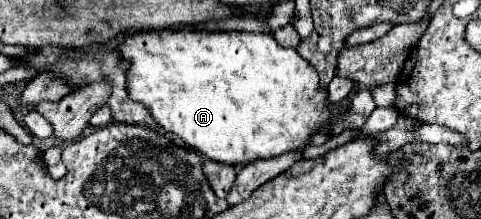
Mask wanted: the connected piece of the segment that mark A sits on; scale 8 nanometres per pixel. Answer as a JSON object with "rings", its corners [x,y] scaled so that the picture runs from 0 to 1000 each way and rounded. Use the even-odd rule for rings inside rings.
{"rings":[[[304,137],[299,155],[274,155],[274,146],[262,146],[258,155],[258,183],[254,201],[245,210],[249,219],[249,256],[270,283],[270,311],[262,320],[262,411],[266,411],[266,438],[279,457],[279,466],[291,466],[299,475],[316,539],[345,594],[345,603],[358,603],[366,621],[374,621],[391,667],[416,685],[428,721],[437,731],[449,731],[449,740],[462,740],[462,749],[516,749],[524,731],[536,731],[536,721],[565,721],[565,712],[582,712],[590,694],[603,694],[603,685],[624,685],[632,667],[640,667],[640,639],[644,639],[644,612],[661,603],[674,566],[678,566],[678,539],[686,539],[686,484],[682,484],[682,457],[678,457],[678,411],[665,402],[665,374],[661,374],[661,329],[611,228],[611,219],[590,219],[582,210],[570,164],[561,155],[532,155],[532,146],[428,146],[428,137]]]}

